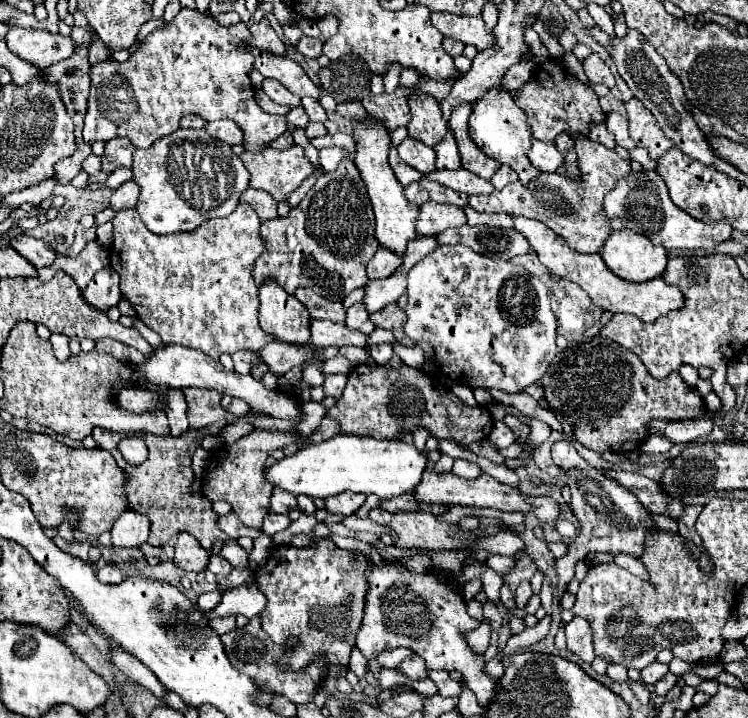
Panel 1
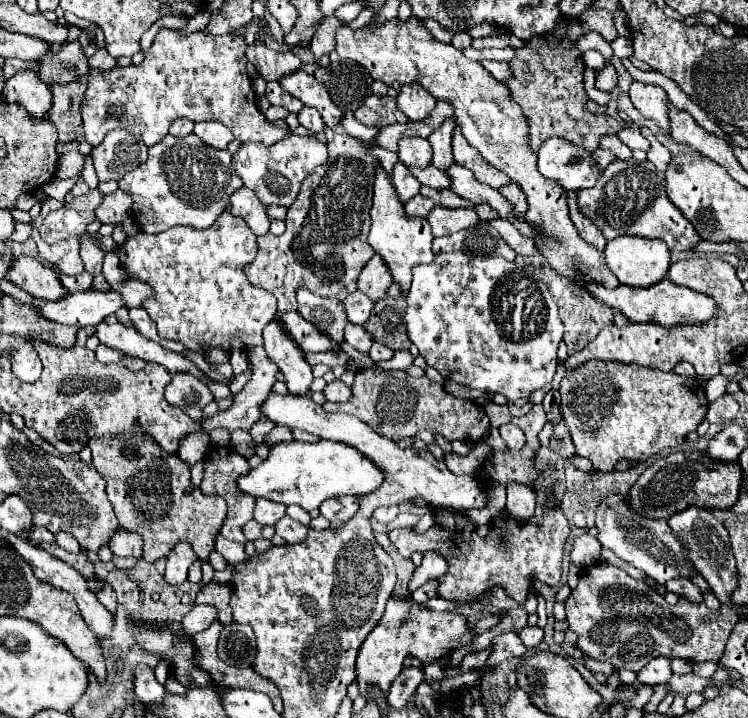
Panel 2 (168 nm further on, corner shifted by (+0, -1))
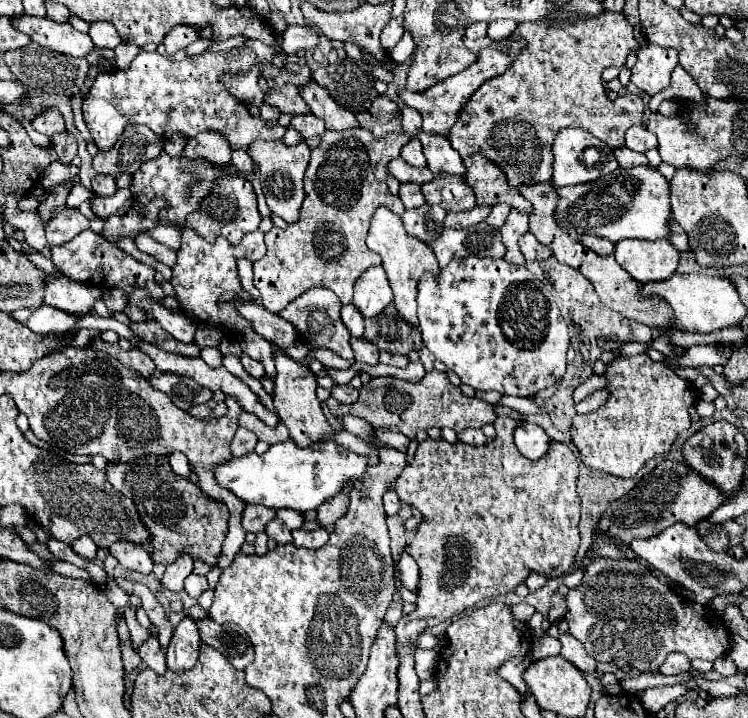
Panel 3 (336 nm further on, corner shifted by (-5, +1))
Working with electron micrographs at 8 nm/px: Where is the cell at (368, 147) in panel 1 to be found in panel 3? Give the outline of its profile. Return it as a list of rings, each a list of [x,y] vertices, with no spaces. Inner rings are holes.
[[[380,206],[376,210],[366,244],[372,252],[382,256],[382,266],[388,274],[388,280],[390,280],[390,286],[392,286],[392,292],[394,292],[394,304],[396,304],[398,312],[404,316],[406,322],[416,326],[418,324],[418,318],[416,318],[416,294],[418,294],[416,286],[418,286],[418,280],[420,280],[422,272],[440,272],[438,260],[436,260],[430,244],[426,244],[426,242],[422,242],[414,236],[408,236],[404,226],[402,226],[400,216],[394,214],[386,206]]]

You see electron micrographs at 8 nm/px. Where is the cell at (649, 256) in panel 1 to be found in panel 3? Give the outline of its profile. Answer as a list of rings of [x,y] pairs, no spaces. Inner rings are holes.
[[[620,240],[614,256],[634,280],[646,284],[670,278],[676,272],[680,252],[668,240]]]

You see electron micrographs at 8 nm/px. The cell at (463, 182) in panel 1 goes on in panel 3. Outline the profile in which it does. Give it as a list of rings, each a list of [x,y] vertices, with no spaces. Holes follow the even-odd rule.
[[[396,158],[388,164],[388,170],[392,176],[396,176],[400,182],[416,182],[416,184],[426,184],[430,180],[434,180],[434,174],[428,168],[414,168],[410,166],[406,160]]]

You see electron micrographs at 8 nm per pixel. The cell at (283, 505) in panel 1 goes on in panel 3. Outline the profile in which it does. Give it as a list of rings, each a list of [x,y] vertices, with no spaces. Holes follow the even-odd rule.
[[[248,504],[242,514],[242,526],[246,532],[262,532],[270,520],[276,518],[276,512],[272,508],[262,508],[258,504]]]

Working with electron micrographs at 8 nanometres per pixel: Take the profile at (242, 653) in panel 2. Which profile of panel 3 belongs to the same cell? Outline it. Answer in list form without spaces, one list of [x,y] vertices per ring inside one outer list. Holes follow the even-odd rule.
[[[210,618],[198,620],[196,624],[202,642],[226,656],[234,668],[244,670],[254,660],[250,636],[246,636],[246,632],[242,632],[236,624],[216,624]]]

